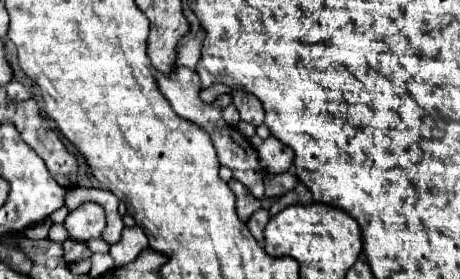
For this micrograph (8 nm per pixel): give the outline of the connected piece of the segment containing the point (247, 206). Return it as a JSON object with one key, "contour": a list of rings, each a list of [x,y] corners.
{"contour":[[[230,179],[230,181],[228,181],[228,187],[230,187],[232,193],[236,195],[236,213],[238,213],[238,217],[240,217],[242,221],[248,221],[248,217],[262,207],[260,199],[256,199],[256,197],[254,197],[240,181],[236,181],[236,179]]]}

